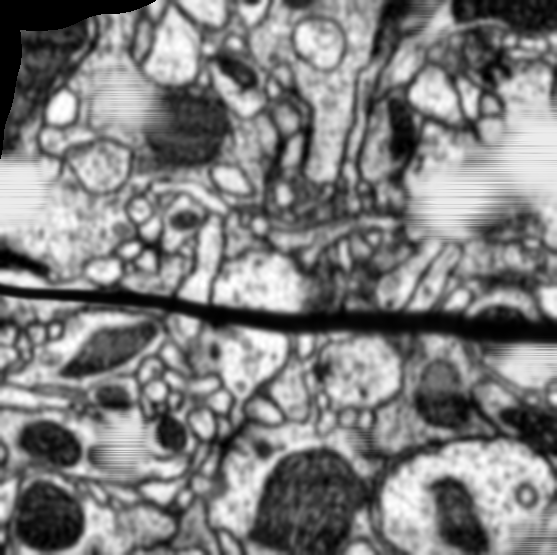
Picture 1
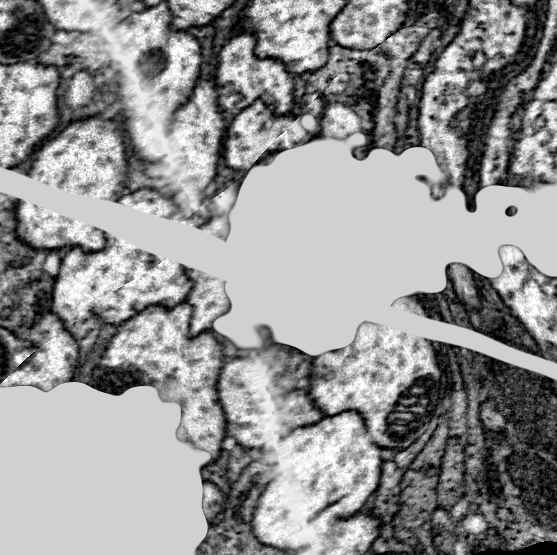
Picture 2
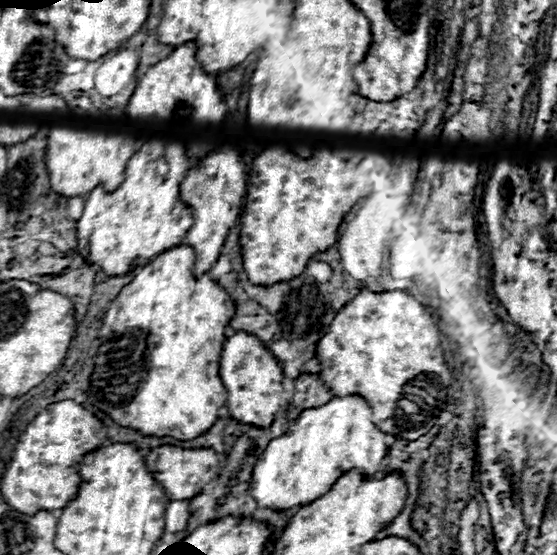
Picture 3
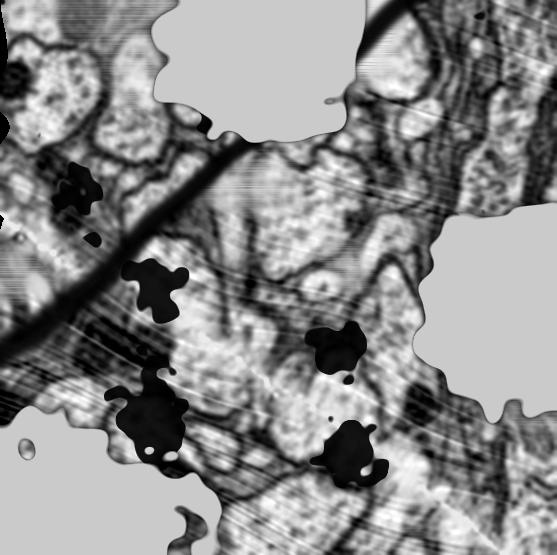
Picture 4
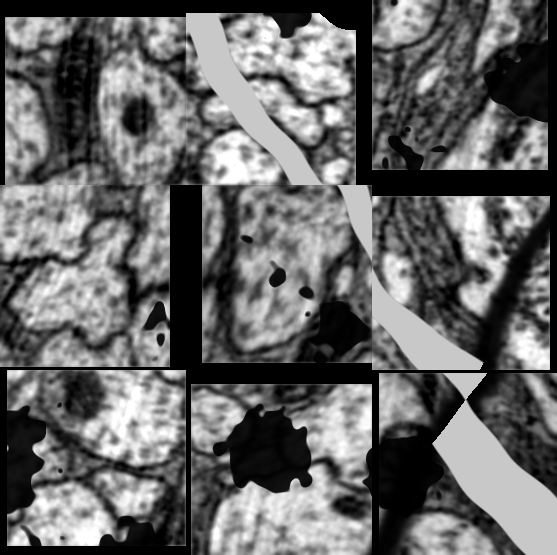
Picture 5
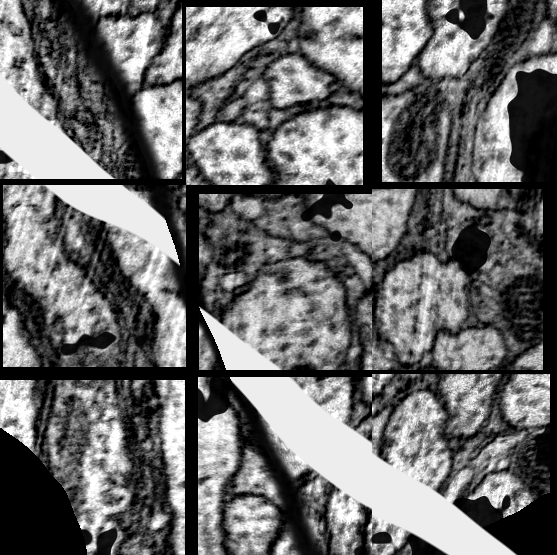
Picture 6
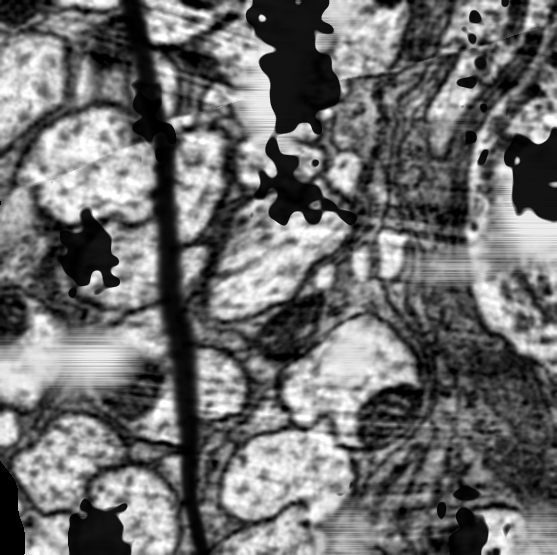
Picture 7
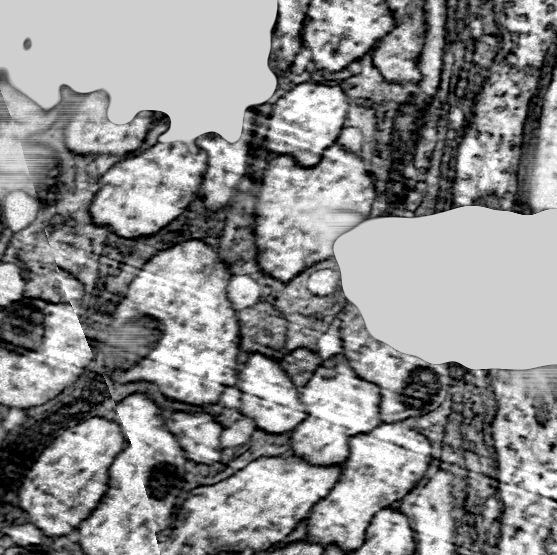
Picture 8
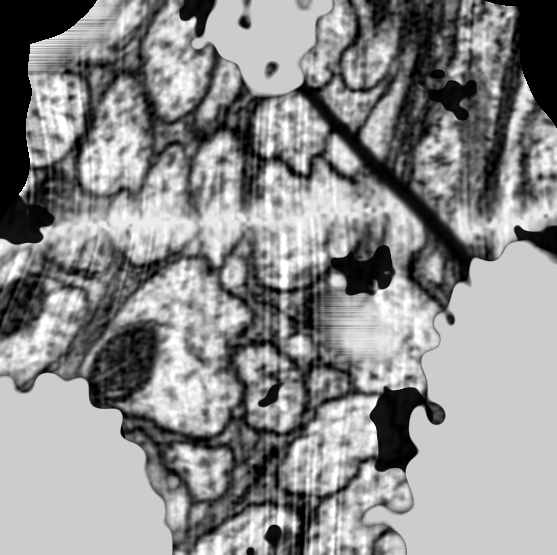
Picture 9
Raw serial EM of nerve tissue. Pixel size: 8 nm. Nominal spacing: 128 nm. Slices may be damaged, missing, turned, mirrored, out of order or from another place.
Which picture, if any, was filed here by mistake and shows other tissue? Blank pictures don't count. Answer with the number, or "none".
1

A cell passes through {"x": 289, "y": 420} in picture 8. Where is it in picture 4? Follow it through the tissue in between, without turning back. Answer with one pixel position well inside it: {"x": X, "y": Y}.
{"x": 298, "y": 431}

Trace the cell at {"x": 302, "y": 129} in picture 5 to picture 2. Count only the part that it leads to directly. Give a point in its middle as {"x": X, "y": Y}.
{"x": 240, "y": 77}

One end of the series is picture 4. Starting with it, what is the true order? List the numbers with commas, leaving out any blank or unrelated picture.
4, 8, 6, 9, 3, 2, 7, 5

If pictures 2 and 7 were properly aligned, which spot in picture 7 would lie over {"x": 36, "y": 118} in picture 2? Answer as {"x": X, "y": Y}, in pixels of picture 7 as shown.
{"x": 48, "y": 91}

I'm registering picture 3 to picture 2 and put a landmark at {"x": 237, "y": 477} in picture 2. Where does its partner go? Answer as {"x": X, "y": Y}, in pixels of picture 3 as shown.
{"x": 225, "y": 446}

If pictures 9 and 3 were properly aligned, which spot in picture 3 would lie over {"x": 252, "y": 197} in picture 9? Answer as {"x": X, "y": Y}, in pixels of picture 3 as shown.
{"x": 262, "y": 168}

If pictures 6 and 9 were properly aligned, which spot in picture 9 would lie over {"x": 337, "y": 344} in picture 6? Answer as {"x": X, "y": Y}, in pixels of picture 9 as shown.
{"x": 268, "y": 190}

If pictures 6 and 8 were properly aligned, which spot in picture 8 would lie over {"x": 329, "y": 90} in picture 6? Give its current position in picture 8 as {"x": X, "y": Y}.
{"x": 164, "y": 426}

